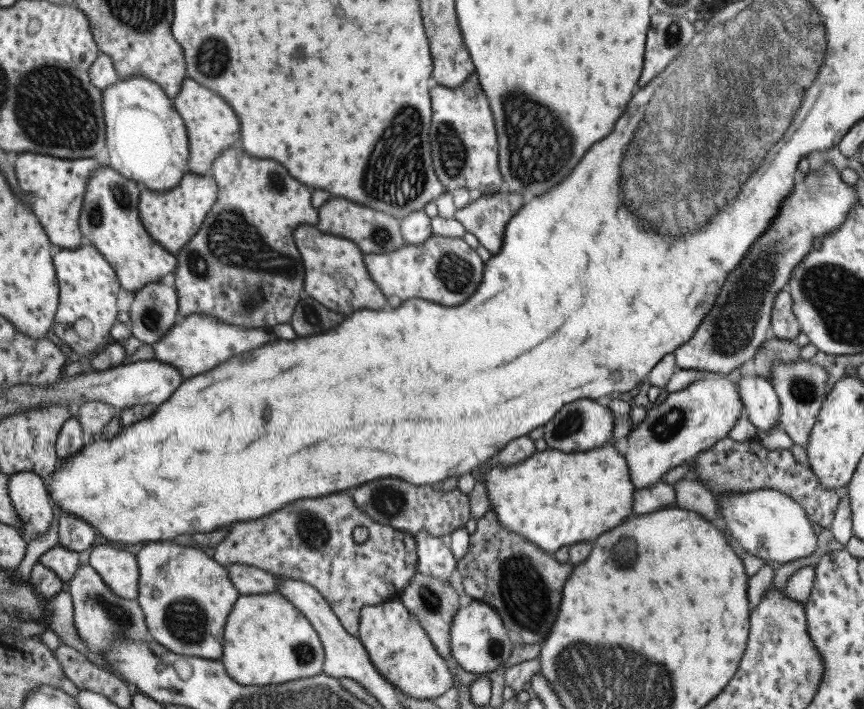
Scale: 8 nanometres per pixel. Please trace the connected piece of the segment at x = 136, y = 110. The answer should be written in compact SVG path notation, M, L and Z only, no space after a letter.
M143 76L118 79L111 87L102 89L101 108L104 116L105 146L108 148L107 164L125 178L141 184L149 190L169 190L173 188L188 171L188 138L182 119L172 107L172 102L163 90Z

